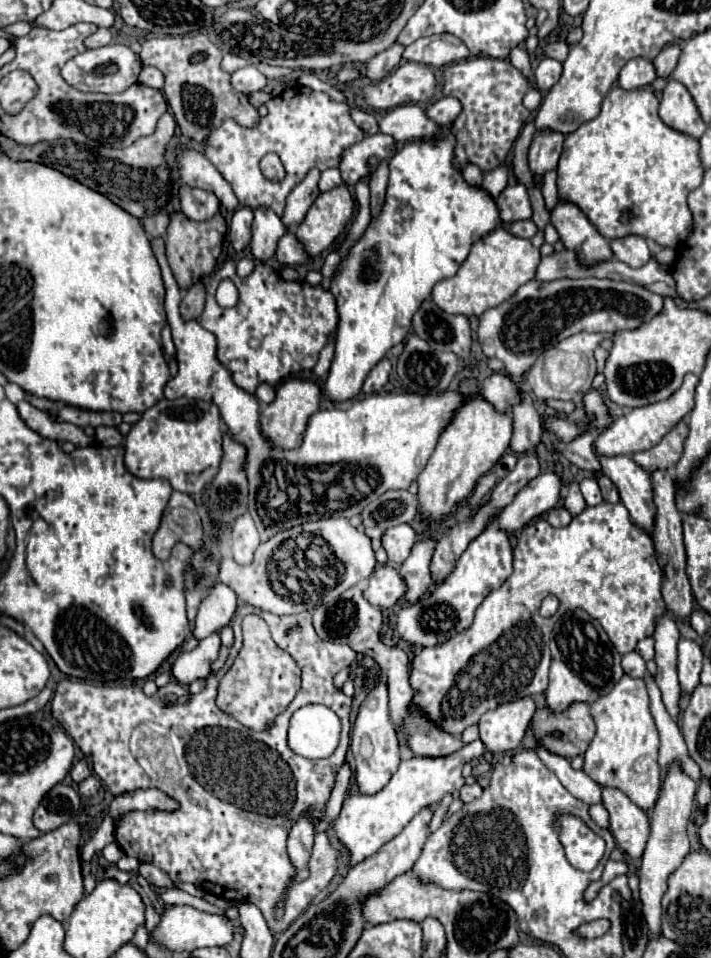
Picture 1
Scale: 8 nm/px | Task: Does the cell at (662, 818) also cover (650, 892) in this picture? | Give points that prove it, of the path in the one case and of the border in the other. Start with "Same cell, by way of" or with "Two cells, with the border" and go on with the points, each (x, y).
Same cell, by way of (656, 856)

